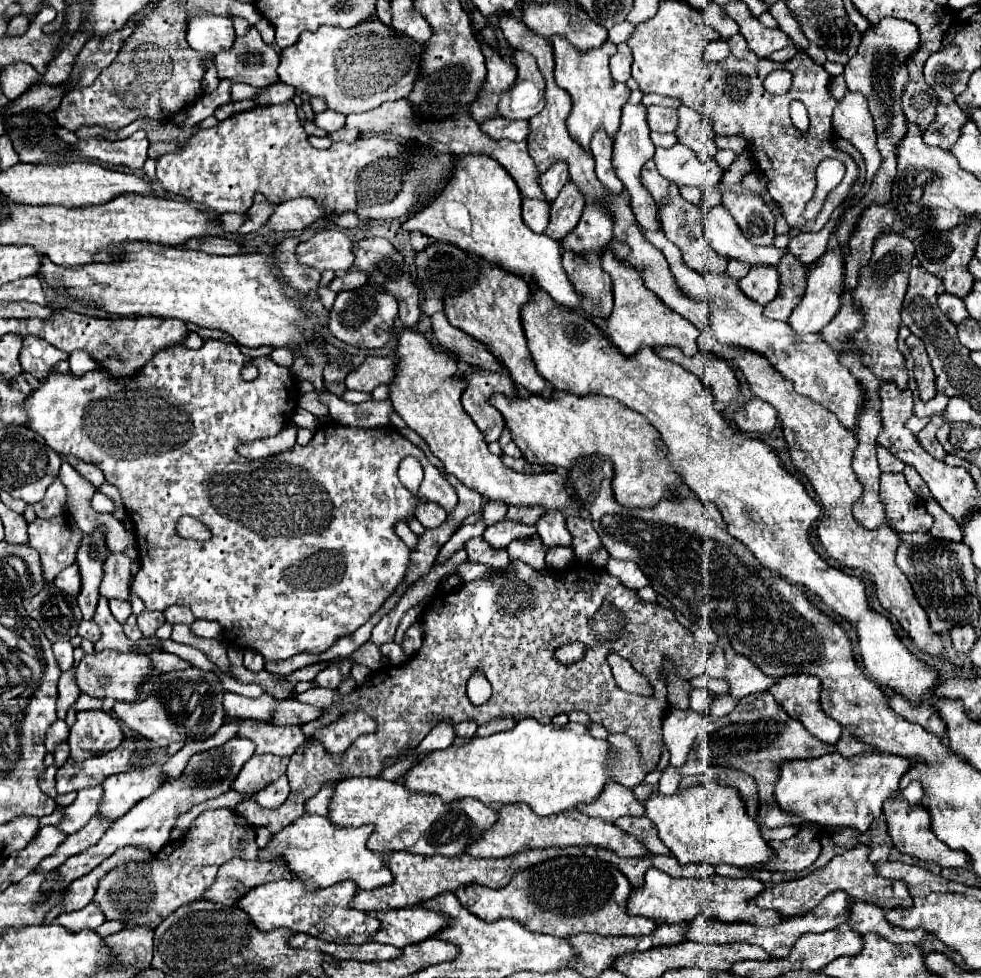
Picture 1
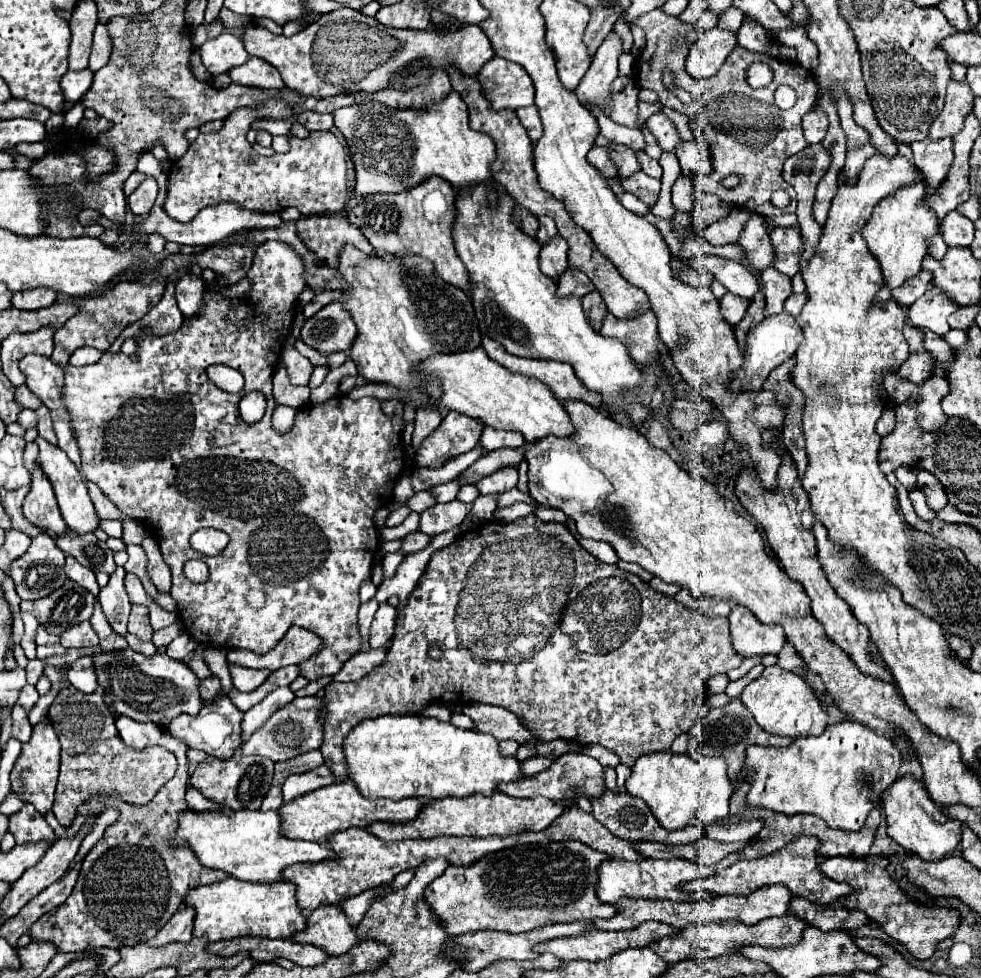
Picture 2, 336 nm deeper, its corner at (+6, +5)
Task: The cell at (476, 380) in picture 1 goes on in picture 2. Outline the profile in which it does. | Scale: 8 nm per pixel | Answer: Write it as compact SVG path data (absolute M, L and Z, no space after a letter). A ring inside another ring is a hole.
M447 412L437 430L419 446L415 464L421 468L441 468L451 458L473 450L481 438L481 422L459 412Z

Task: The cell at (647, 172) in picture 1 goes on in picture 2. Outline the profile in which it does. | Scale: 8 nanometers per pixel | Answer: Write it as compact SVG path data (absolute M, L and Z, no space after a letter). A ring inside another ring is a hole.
M601 134L597 136L595 146L605 146L605 148L609 150L609 158L611 158L611 160L613 160L613 164L617 166L617 170L619 170L619 176L621 176L621 178L627 178L629 174L633 174L633 172L639 172L639 170L641 170L641 166L639 166L639 162L637 162L637 158L635 158L635 152L633 152L633 150L629 150L627 146L611 144L611 142L609 142L609 140L605 140Z

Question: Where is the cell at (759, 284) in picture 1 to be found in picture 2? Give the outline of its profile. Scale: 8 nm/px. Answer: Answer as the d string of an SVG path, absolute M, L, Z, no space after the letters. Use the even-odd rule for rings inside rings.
M727 292L727 294L721 298L721 302L719 302L721 316L723 316L725 322L729 322L731 326L735 326L735 324L743 318L747 306L749 306L749 302L745 302L745 298L735 298L735 294L729 294L729 292Z

